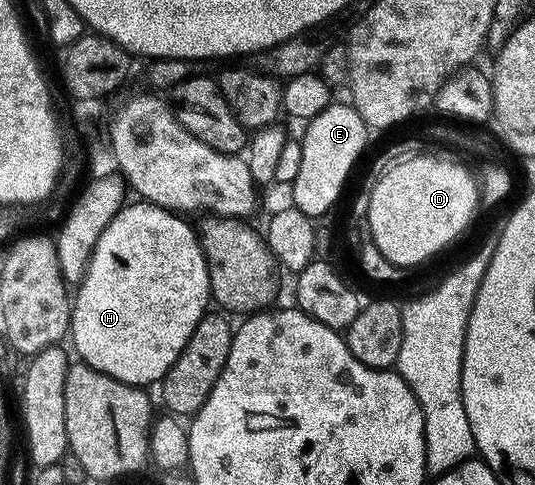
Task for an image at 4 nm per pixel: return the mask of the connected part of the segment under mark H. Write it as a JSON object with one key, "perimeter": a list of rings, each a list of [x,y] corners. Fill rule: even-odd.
{"perimeter":[[[149,203],[127,204],[122,212],[112,219],[110,225],[101,230],[98,238],[98,246],[92,255],[90,265],[86,269],[86,277],[76,293],[76,300],[72,305],[72,342],[78,348],[78,353],[83,362],[98,373],[112,378],[123,385],[135,387],[157,386],[166,372],[180,359],[184,347],[188,347],[188,339],[196,331],[196,327],[208,316],[208,310],[212,305],[212,294],[210,291],[210,269],[206,265],[206,257],[202,254],[202,242],[199,234],[190,230],[189,220],[183,219],[179,214],[172,213],[168,209],[161,209],[158,205]]]}

